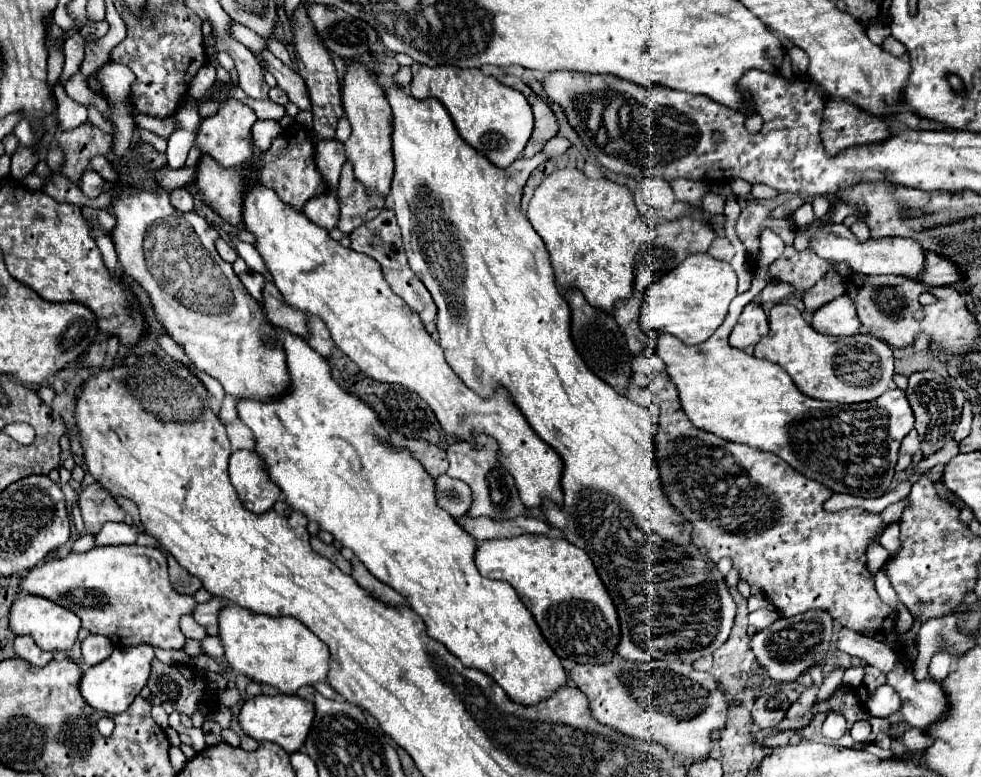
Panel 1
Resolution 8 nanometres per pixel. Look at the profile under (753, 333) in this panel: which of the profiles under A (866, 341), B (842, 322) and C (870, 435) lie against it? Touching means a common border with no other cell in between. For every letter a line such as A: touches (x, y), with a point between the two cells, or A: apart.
A: touches (766, 333)
B: apart
C: touches (734, 327)

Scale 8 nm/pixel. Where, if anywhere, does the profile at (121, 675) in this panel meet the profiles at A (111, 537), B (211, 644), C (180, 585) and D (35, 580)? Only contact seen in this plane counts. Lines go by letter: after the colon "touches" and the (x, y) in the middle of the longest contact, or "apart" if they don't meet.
A: apart
B: apart
C: apart
D: touches (136, 645)

